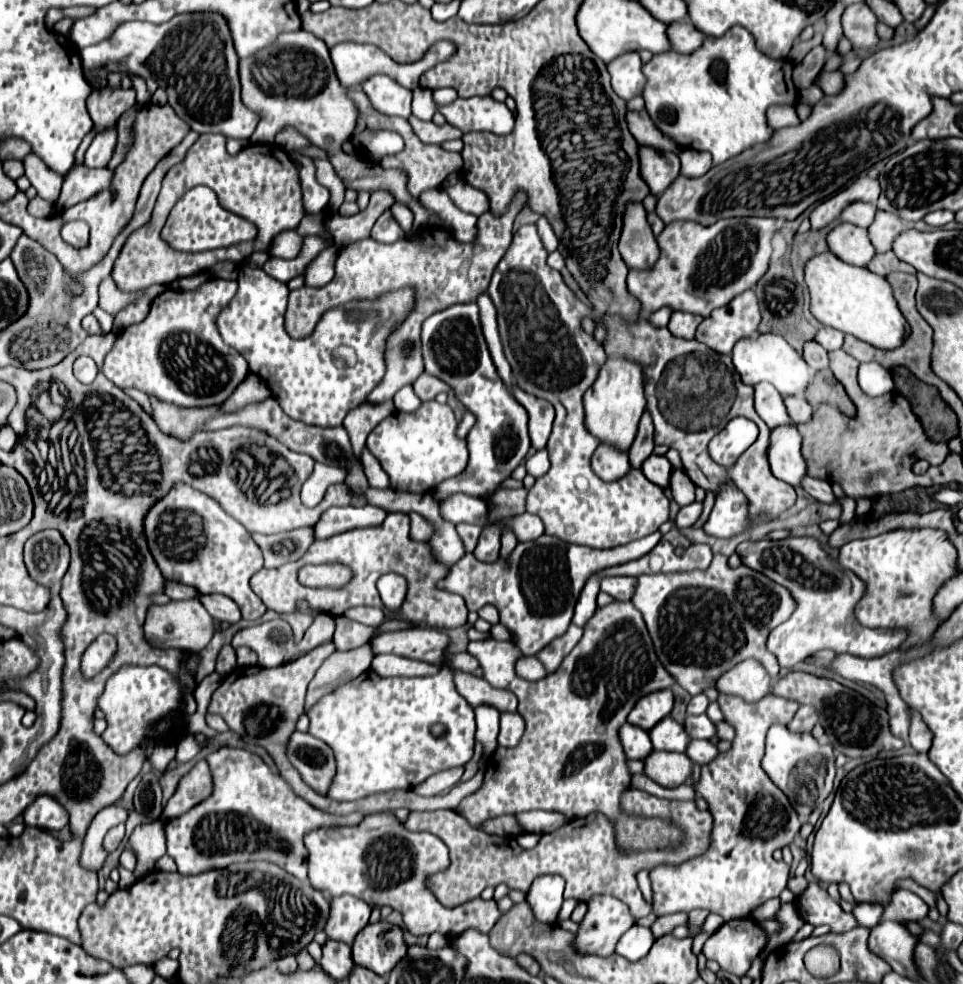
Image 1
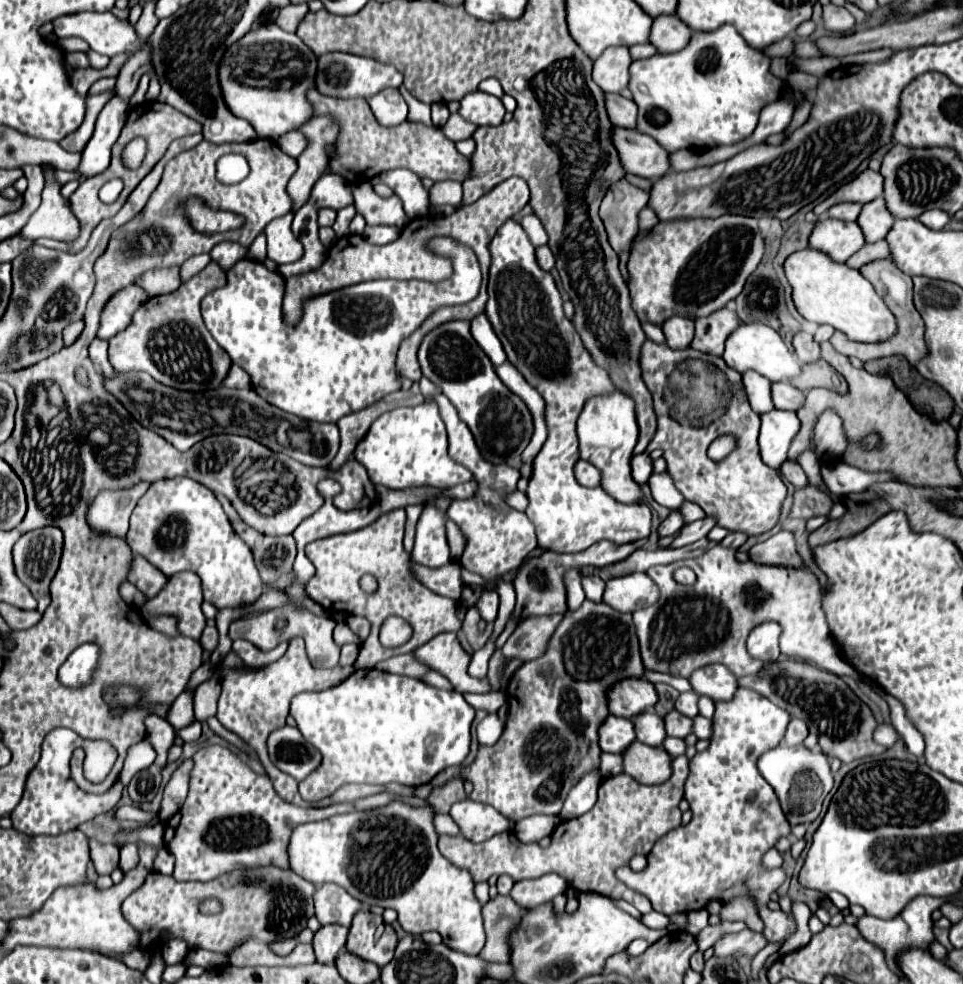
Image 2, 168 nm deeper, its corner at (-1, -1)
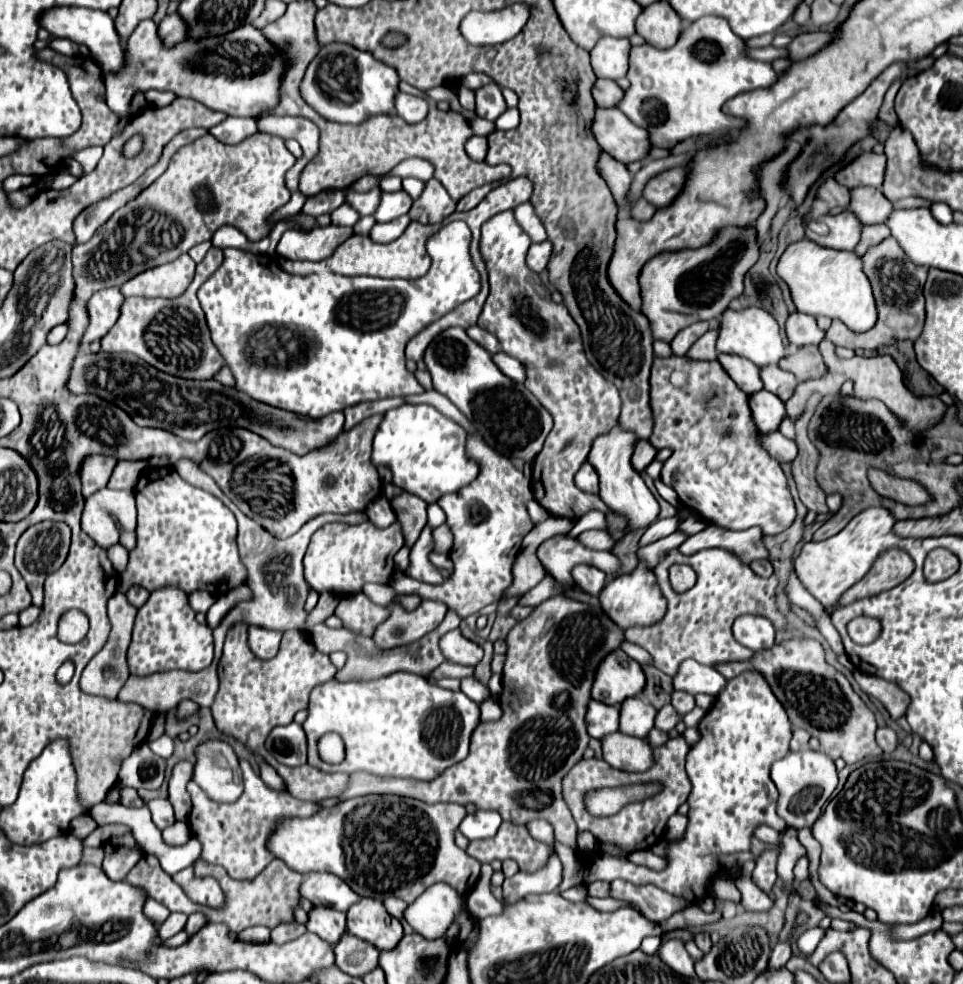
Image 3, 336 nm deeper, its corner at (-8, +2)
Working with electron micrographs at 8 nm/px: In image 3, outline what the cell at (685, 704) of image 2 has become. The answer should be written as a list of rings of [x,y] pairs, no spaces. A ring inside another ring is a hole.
[[[674,691],[674,693],[672,693],[672,705],[674,705],[674,709],[676,709],[680,715],[686,715],[686,713],[690,713],[690,711],[696,707],[696,701],[694,701],[694,695],[690,695],[690,693]]]

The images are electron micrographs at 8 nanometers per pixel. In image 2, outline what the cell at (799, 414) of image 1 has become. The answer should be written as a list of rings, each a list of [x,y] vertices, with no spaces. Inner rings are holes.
[[[773,382],[771,398],[773,398],[775,408],[779,410],[797,410],[803,404],[805,394],[799,388],[791,386],[789,382]]]

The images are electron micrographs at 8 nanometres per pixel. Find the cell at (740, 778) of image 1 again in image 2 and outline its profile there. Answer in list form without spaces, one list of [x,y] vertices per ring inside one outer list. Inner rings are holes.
[[[737,688],[731,700],[715,702],[709,748],[689,760],[685,800],[693,812],[691,822],[655,842],[643,872],[621,866],[615,870],[615,876],[647,896],[653,908],[667,916],[705,908],[713,898],[729,902],[737,896],[751,896],[757,900],[761,920],[765,922],[765,938],[769,942],[787,940],[795,932],[793,914],[771,912],[767,908],[769,896],[783,884],[785,872],[781,868],[765,870],[761,856],[781,836],[789,836],[791,826],[783,816],[773,788],[759,774],[757,760],[767,750],[779,746],[789,720],[791,716],[785,710],[749,688]]]

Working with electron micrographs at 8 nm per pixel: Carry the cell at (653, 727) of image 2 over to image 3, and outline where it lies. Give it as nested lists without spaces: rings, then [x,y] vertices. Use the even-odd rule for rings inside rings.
[[[644,697],[626,699],[620,705],[620,731],[632,737],[646,739],[648,733],[654,729],[656,713],[658,711]]]

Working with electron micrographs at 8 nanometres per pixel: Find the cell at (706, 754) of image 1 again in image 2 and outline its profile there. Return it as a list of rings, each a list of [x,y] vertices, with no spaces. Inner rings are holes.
[[[665,738],[663,740],[663,750],[669,752],[671,756],[685,754],[685,742],[681,738]]]

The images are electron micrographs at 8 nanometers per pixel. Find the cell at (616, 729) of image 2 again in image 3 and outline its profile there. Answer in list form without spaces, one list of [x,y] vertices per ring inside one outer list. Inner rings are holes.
[[[592,699],[590,705],[588,705],[586,723],[588,723],[590,737],[602,741],[602,737],[618,731],[620,711],[616,707],[610,707],[610,705],[604,705],[604,703]]]

